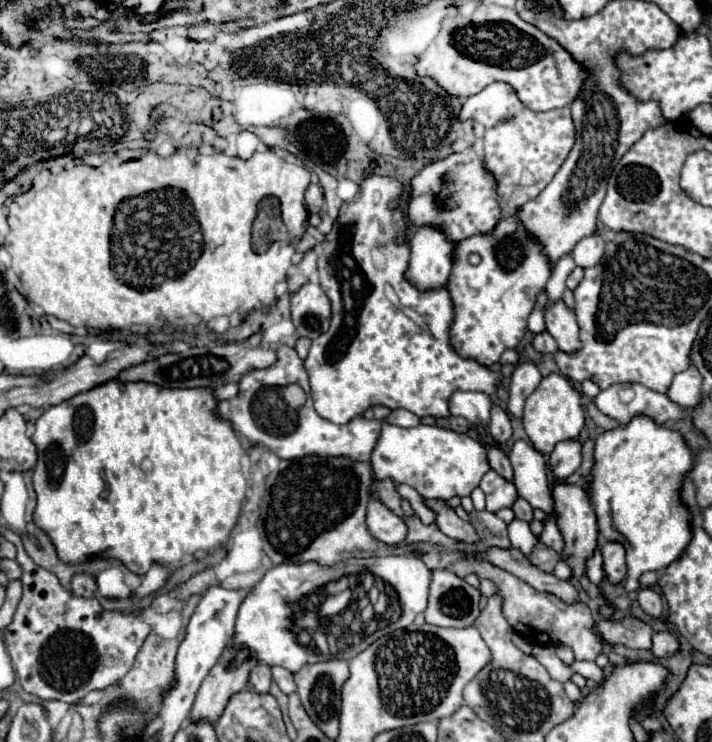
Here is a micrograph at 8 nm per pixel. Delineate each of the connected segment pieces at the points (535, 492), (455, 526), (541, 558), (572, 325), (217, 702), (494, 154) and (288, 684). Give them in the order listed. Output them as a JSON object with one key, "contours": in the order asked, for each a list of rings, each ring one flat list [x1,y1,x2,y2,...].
{"contours":[[[518,439,512,445,508,457,514,469,514,485,518,495,524,497,534,509,542,509,546,515,556,517,542,453,538,453,528,441]],[[426,499,424,503,436,513,436,525,444,535,468,545,480,545,480,537,476,537,476,529,472,529,472,523,462,521,444,499]],[[538,543,530,553,530,561,542,571,554,571,554,565,558,563,558,559,560,555,554,549,548,549,544,543]],[[554,301,546,313,544,313,544,319,546,319,546,329,548,333,556,339,558,343,558,349,562,351,574,351,580,347,580,341,578,341,578,323,576,323,576,315,574,311,562,301]],[[232,645,226,647,218,663,202,681,192,707,192,721,208,719,214,723,222,715,228,699,246,687,248,675,256,661,252,661,252,657,244,661,244,653,240,653,240,665,236,665,236,669,224,669,224,661,228,661,228,657,232,657]],[[500,81,468,97,462,105,460,119,476,119,486,127,486,167,500,183,498,195,512,209,520,209,552,181,576,141,570,107,536,113,516,97,512,85]],[[272,667,272,679,278,683,278,687,290,695,296,691,296,683,292,679,292,673,288,673,288,669,280,669,280,667]]]}

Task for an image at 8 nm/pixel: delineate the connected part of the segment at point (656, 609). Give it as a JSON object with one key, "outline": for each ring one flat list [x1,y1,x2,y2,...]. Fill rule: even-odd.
{"outline":[[642,587,638,591,638,603,640,607,652,615,652,617,660,617,662,613,662,597,652,589,652,587]]}

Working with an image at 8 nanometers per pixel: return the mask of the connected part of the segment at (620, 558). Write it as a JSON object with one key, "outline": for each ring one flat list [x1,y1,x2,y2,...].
{"outline":[[606,541,606,543,602,543,602,555,604,555,606,579,610,579,612,583,620,583,628,571,624,545,618,541]]}

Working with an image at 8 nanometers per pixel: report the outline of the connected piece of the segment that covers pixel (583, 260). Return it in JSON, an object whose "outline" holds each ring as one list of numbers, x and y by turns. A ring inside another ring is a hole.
{"outline":[[596,233,596,235,592,235,592,237,582,239,582,241,576,245,576,249,572,251,572,259,574,259,576,265,582,267,582,269,594,267,594,265,600,263,600,259,604,257,604,247,606,247,604,239]]}

